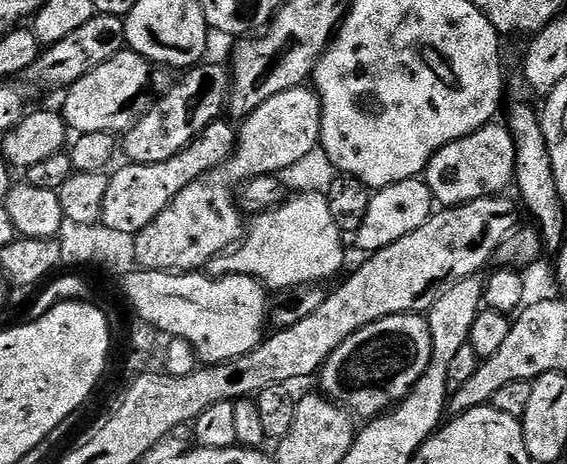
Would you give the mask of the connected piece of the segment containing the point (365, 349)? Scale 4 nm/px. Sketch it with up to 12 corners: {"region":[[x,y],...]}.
{"region":[[422,314],[356,332],[320,392],[355,417],[401,404],[434,349]]}

